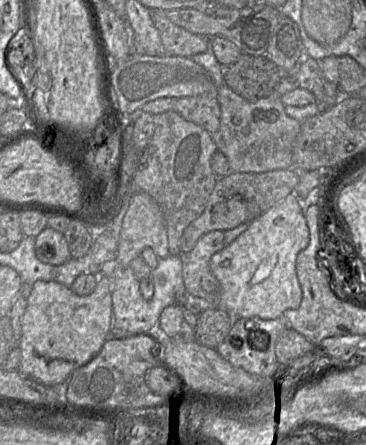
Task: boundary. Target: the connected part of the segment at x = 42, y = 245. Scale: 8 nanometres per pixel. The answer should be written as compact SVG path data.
M49 226L36 236L35 253L40 261L51 265L64 264L71 258L64 234Z

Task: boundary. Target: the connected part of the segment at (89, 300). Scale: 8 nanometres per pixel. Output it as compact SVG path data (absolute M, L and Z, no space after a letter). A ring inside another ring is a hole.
M99 275L95 290L87 296L79 296L71 287L56 281L36 281L32 286L25 313L22 316L22 336L17 342L21 351L18 370L46 386L59 386L76 369L93 359L102 349L113 327L113 291L114 280L105 275Z

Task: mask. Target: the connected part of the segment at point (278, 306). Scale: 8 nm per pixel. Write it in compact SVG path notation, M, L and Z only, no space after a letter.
M294 192L286 196L282 201L278 202L267 211L256 217L250 222L248 228L240 234L233 242L226 245L222 250L215 253L210 259L210 269L216 279L219 281L220 290L220 306L211 306L224 309L234 318L252 318L258 317L261 319L275 319L283 315L283 313L288 309L296 309L300 306L302 300L302 290L299 284L295 263L299 252L304 250L309 244L309 229L307 226L306 219L303 214L303 210L299 204L299 201Z

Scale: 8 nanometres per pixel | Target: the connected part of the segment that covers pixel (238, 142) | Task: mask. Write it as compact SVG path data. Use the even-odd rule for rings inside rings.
M223 84L217 87L217 100L221 111L220 125L218 130L212 133L211 136L218 151L227 157L231 172L262 173L293 167L292 147L300 132L301 122L286 114L281 95L273 93L257 101L248 101L236 94L229 86Z

